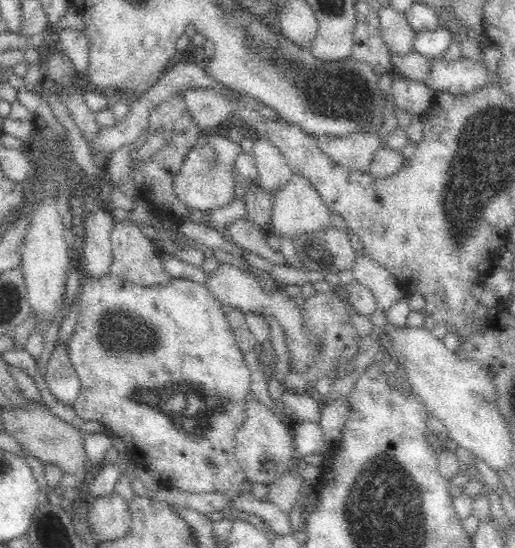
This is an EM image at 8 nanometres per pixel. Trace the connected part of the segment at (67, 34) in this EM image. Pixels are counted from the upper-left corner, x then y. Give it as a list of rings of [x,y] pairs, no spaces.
[[[69,27],[54,32],[59,42],[55,50],[65,52],[79,75],[84,78],[89,71],[90,40],[85,33]]]

